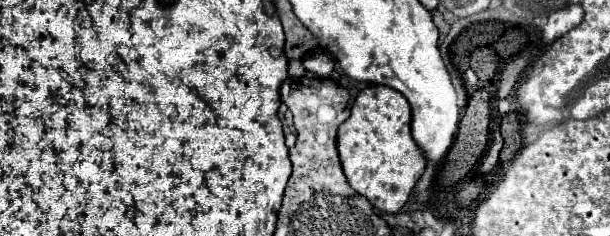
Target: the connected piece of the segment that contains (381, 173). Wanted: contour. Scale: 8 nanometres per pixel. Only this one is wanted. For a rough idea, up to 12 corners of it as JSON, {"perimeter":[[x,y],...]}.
{"perimeter":[[358,93],[338,129],[350,187],[382,213],[404,207],[426,167],[408,101]]}

